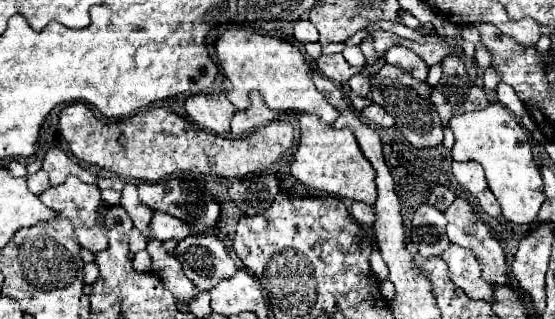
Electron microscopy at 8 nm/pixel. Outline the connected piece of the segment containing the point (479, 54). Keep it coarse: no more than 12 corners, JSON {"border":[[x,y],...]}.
{"border":[[481,42],[475,44],[475,60],[481,68],[491,66],[491,52]]}

